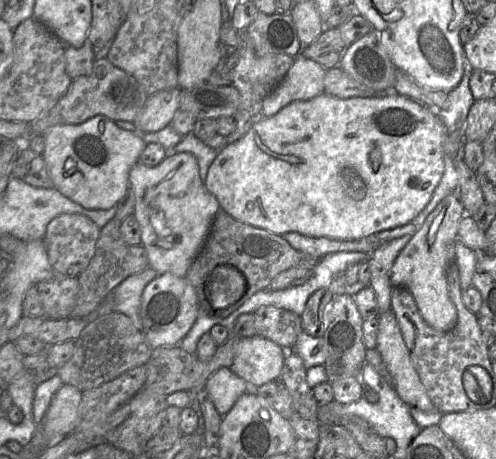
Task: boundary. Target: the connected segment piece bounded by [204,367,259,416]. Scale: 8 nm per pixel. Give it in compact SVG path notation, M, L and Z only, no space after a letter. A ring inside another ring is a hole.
M222 367L207 379L204 388L219 414L224 416L244 393L259 387L248 384L230 368Z

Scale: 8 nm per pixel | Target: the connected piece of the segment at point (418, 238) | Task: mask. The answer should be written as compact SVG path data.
M458 190L444 197L400 251L390 270L391 285L408 289L424 320L432 328L442 332L452 330L458 320L456 308L449 295L446 272L455 258L458 226L465 214L458 198Z

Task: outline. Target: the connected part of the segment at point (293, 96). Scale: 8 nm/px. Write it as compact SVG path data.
M297 55L282 81L263 101L261 116L271 117L293 101L310 100L323 93L326 71L318 62Z

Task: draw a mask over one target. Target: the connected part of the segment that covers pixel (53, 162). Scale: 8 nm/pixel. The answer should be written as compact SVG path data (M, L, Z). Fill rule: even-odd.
M96 115L81 124L47 129L42 157L54 188L85 209L107 210L118 204L129 188L129 172L146 143L138 132L121 129L111 119Z

